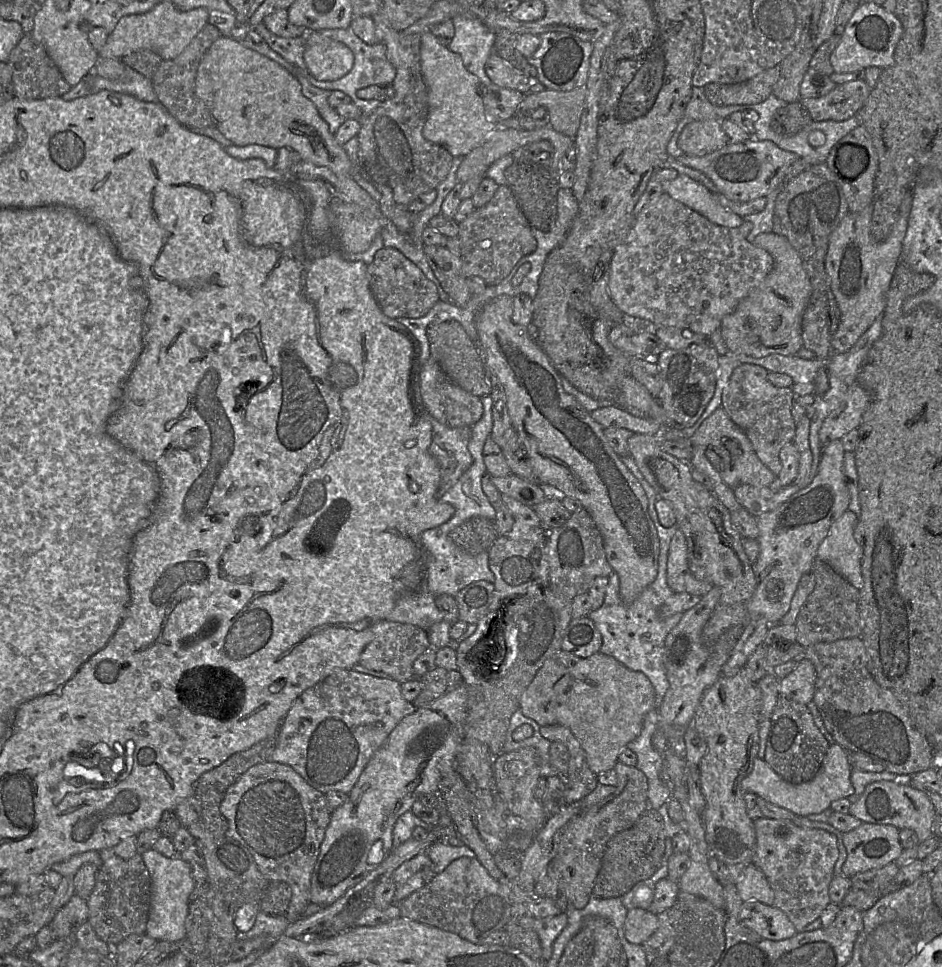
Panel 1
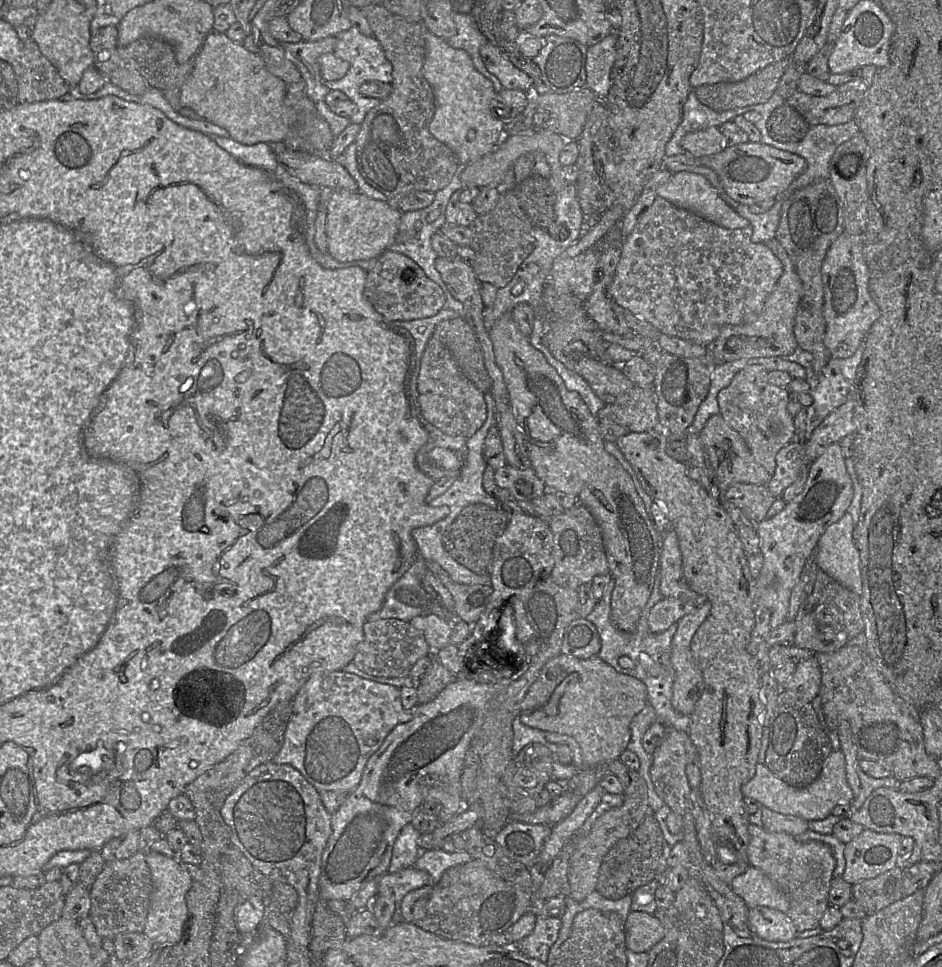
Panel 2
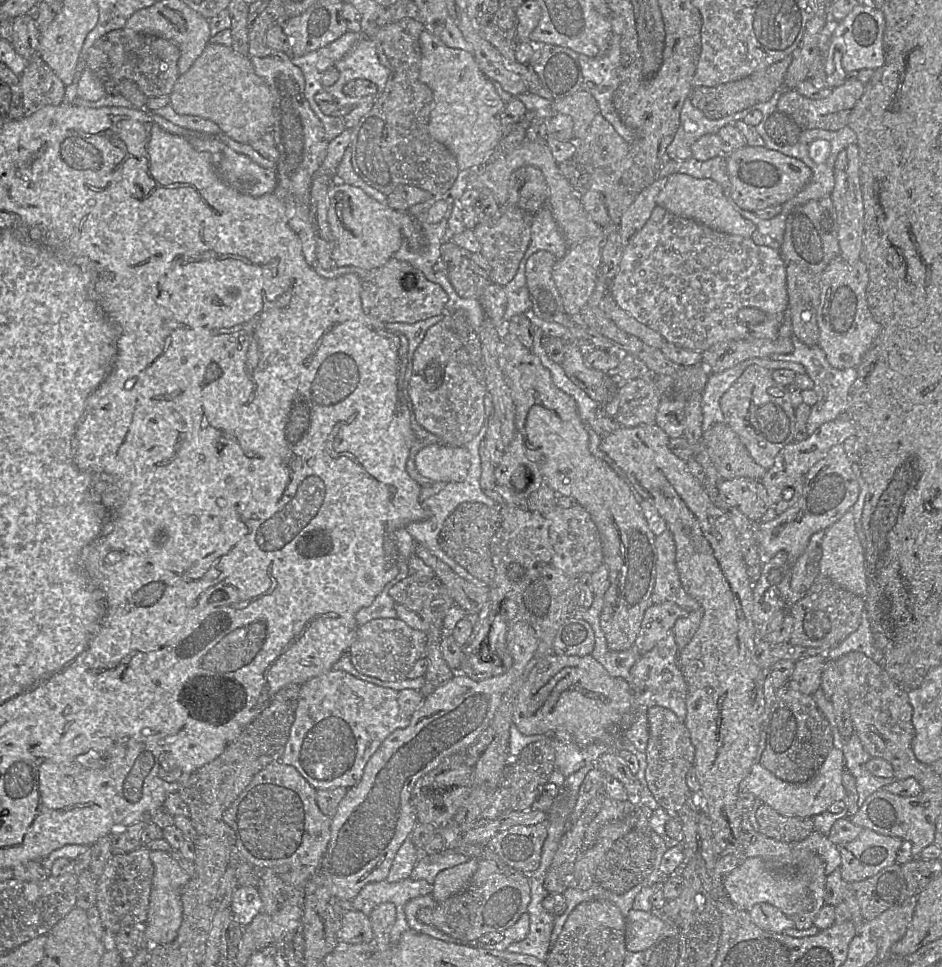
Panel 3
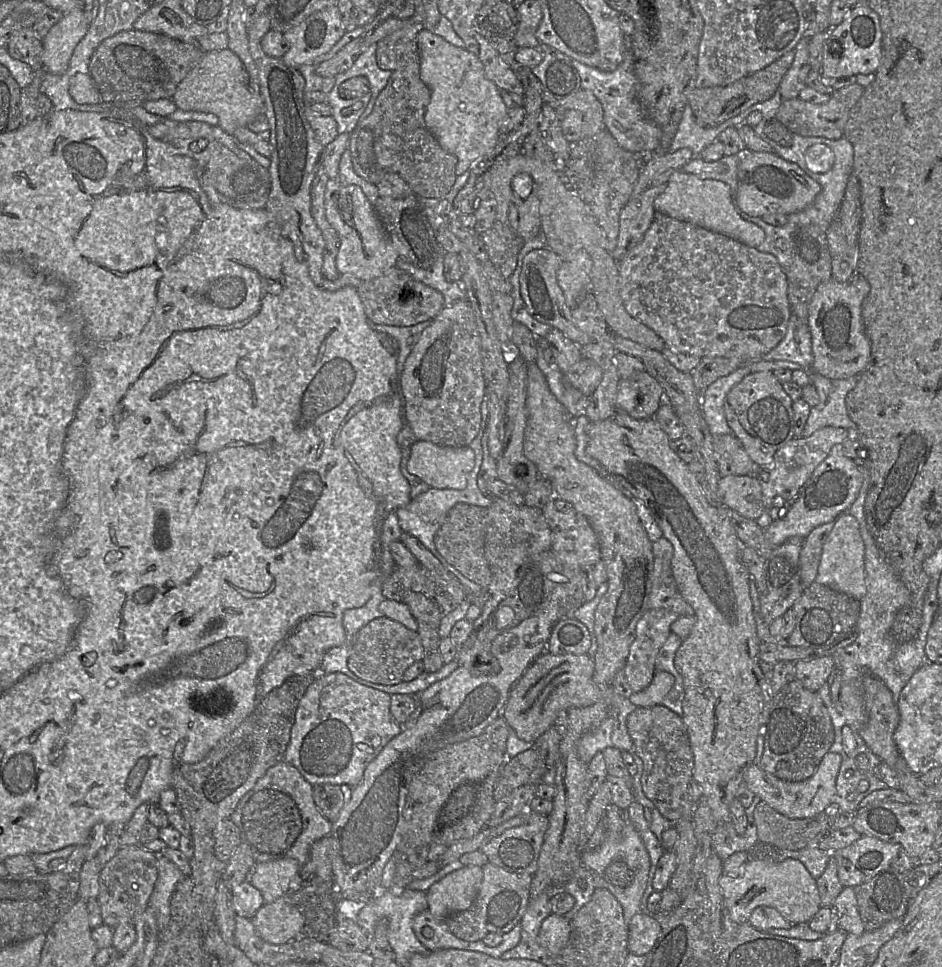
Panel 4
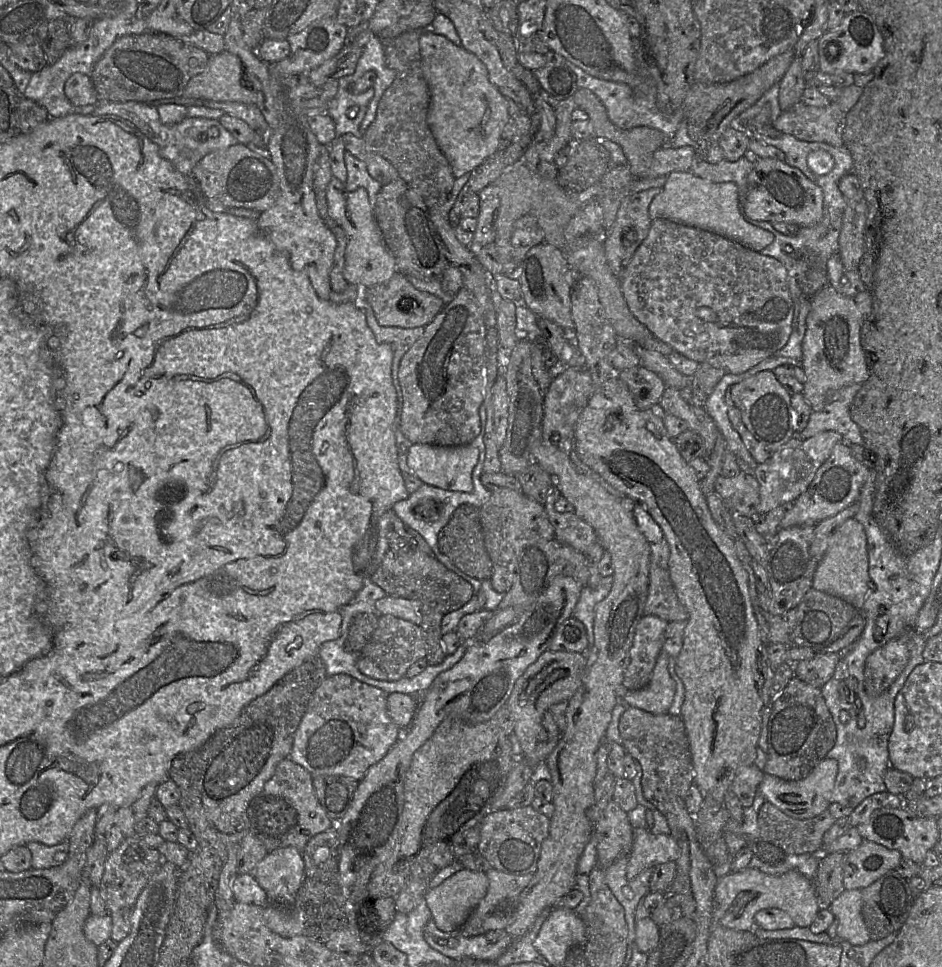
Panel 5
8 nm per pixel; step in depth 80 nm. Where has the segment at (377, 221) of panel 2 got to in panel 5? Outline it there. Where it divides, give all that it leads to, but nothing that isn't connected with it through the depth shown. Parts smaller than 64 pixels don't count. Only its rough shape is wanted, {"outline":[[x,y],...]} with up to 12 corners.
{"outline":[[331,176],[328,214],[345,232],[343,276],[368,288],[396,273],[364,188]]}

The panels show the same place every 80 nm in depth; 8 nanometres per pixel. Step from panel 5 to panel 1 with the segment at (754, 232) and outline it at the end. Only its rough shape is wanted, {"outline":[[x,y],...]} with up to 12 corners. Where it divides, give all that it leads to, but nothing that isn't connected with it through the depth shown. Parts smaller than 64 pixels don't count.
{"outline":[[688,175],[663,192],[714,224],[736,228],[743,217]]}

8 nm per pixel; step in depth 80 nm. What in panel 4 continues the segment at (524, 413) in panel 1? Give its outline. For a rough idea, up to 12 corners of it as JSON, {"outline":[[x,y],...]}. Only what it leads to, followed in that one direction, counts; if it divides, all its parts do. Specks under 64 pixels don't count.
{"outline":[[527,363],[524,455],[587,518],[609,588],[593,680],[609,688],[648,610],[634,503],[576,458],[574,419]]}

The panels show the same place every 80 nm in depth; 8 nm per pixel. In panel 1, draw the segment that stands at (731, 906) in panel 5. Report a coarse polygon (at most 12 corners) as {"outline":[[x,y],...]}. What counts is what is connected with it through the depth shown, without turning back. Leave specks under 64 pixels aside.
{"outline":[[753,864],[739,875],[735,887],[743,902],[774,906],[774,892]]}

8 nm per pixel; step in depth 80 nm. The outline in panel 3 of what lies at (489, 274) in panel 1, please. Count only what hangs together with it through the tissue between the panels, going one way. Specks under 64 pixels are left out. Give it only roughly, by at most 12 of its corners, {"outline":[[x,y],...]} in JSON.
{"outline":[[506,204],[473,229],[505,286],[527,250],[531,217]]}

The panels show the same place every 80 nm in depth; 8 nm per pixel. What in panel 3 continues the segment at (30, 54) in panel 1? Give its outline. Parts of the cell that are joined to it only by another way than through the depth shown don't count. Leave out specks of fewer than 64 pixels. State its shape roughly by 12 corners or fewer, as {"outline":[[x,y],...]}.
{"outline":[[39,55],[19,76],[23,117],[64,102],[66,85]]}

